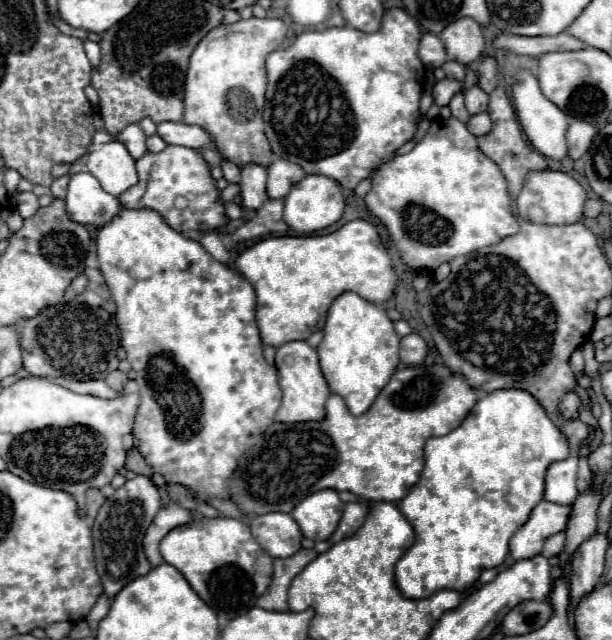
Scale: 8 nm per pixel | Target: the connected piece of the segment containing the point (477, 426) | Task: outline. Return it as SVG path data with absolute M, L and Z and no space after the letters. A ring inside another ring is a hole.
M508 388L508 390L494 390L492 394L482 396L476 406L472 408L472 412L466 416L466 420L452 432L448 432L446 436L438 436L438 438L430 438L424 446L424 470L422 476L418 480L418 484L398 502L400 512L406 516L406 520L412 524L414 532L416 532L416 542L412 548L406 550L406 554L398 560L396 564L396 584L400 588L400 592L406 598L428 598L438 590L444 588L452 588L452 590L466 590L470 588L482 570L486 568L496 568L500 566L506 556L508 556L508 540L512 538L512 534L528 520L532 508L542 500L544 496L544 476L546 476L546 468L556 462L556 460L564 460L570 456L570 446L568 446L568 438L560 432L560 428L550 420L550 416L546 414L546 410L542 408L542 404L526 390L518 390L518 388Z

